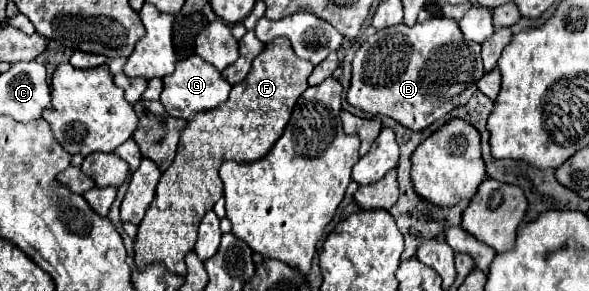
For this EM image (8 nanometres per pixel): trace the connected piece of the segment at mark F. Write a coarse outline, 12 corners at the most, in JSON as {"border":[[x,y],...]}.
{"border":[[277,38],[195,114],[137,228],[135,266],[187,274],[223,160],[281,138],[313,66]]}

